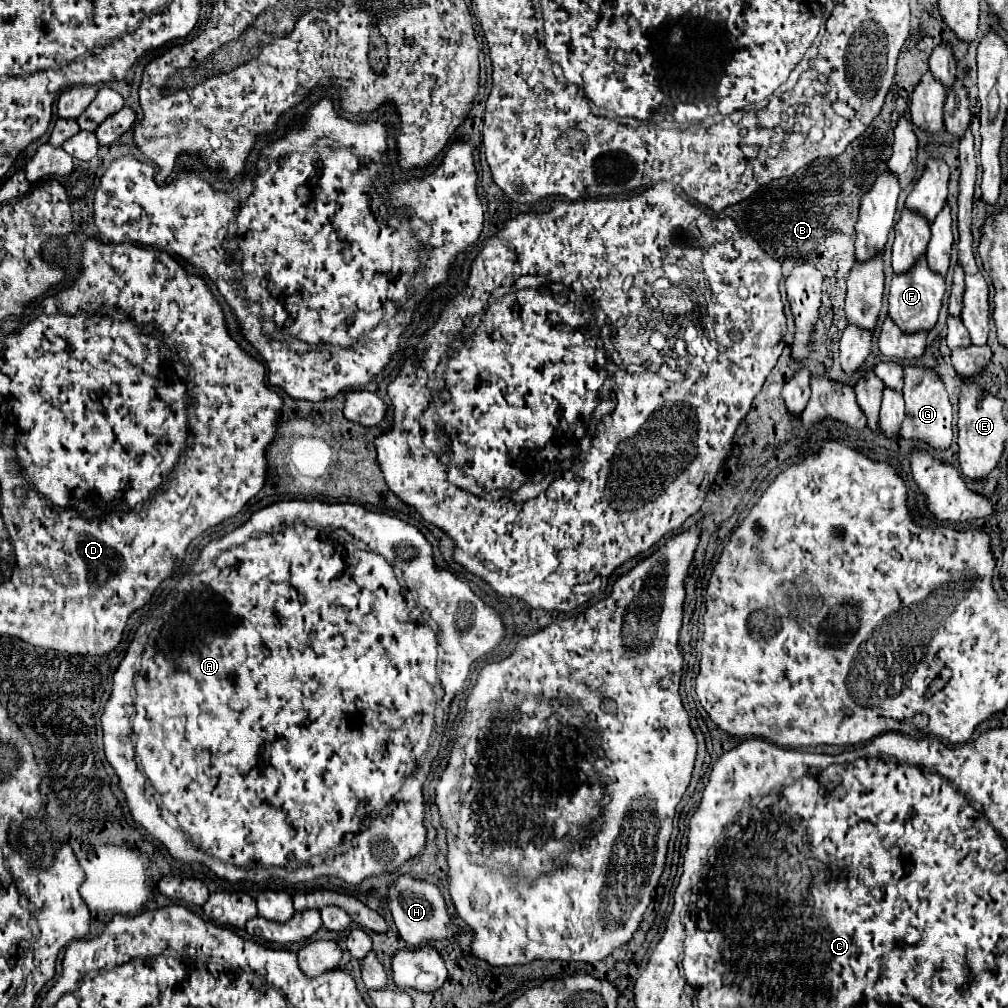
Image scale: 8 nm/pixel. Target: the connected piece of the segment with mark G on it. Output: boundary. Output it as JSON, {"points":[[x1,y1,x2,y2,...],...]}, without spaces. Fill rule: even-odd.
{"points":[[907,365,903,377,903,397,905,397,905,421,901,423,901,437,905,439,919,439,935,449,947,449,953,439,951,431,951,401,947,389,937,375,935,369]]}

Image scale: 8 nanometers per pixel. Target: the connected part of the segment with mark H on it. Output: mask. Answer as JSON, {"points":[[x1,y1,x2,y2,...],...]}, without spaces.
{"points":[[399,875,397,881,387,887,387,899,391,899,389,911,393,915,401,939,411,947,419,947,421,943,431,943,435,939,445,939,445,937,455,939,461,935,461,931,449,921,443,895,439,887,433,883,419,881,411,875]]}

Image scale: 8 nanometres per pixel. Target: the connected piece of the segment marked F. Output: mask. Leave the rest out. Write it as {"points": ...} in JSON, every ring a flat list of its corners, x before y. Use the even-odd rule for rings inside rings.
{"points":[[919,257,917,265,913,265,911,271,893,275,889,289,889,315,907,333,915,333,921,329,929,331,937,323,943,293,945,293,945,279,941,277,941,273,933,273,933,269,929,269,925,257]]}

